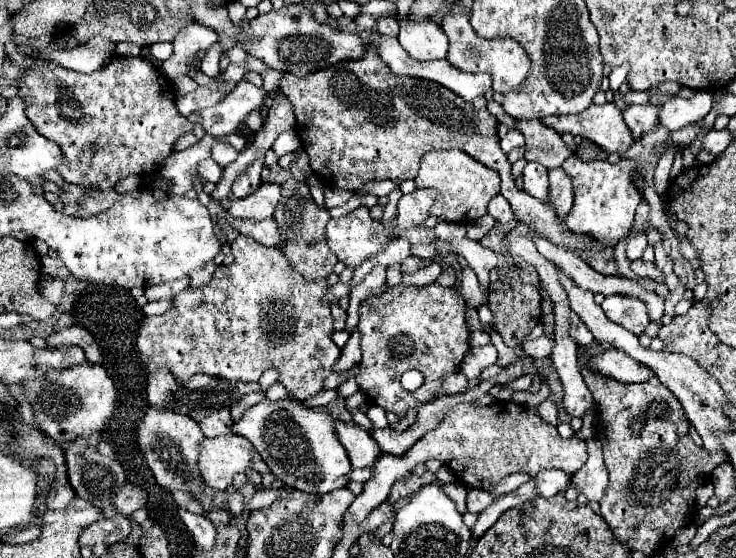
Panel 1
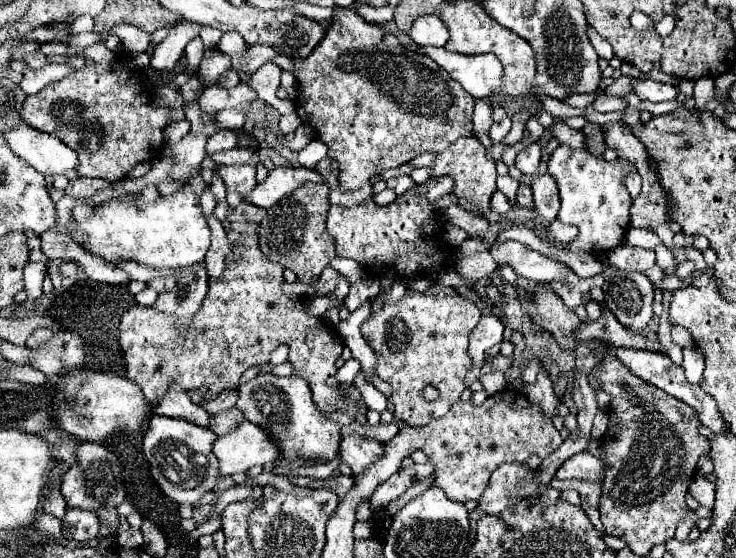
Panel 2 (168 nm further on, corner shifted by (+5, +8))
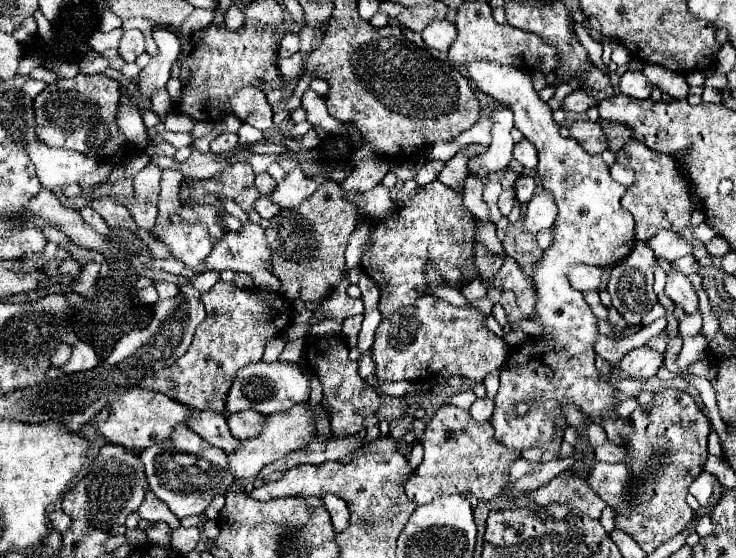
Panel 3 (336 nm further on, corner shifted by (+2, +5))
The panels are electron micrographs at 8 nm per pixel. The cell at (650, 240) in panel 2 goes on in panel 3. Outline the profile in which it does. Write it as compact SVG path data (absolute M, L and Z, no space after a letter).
M660 230L658 234L654 234L652 238L646 240L646 246L650 246L650 250L656 254L656 258L666 258L668 262L682 258L686 254L692 254L692 244L686 242L684 238L680 238L672 230Z

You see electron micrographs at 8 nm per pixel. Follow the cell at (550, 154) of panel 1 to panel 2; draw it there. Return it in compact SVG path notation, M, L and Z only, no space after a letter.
M557 123L553 129L553 137L559 137L561 143L573 149L585 149L585 133L581 129L571 129L567 123Z

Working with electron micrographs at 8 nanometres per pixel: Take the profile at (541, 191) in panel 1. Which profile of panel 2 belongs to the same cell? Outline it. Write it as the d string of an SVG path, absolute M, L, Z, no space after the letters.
M537 143L527 145L525 149L521 149L515 157L515 167L523 173L523 175L533 175L539 167L541 161L541 147Z

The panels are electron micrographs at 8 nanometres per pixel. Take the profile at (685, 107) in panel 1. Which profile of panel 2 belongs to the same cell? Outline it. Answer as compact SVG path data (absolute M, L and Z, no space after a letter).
M633 79L633 93L639 99L651 101L651 103L661 103L661 101L671 101L677 97L677 87L669 83L659 83L653 79Z

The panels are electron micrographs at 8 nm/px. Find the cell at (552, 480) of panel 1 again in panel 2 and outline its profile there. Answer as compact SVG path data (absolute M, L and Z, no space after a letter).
M587 451L573 455L571 459L567 459L559 471L557 471L557 479L585 479L585 481L603 481L603 473L605 473L605 463L601 457L595 457Z

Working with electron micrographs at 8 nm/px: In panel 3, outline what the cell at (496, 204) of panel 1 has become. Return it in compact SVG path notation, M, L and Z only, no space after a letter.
M512 188L504 190L504 192L500 194L500 198L498 198L498 208L500 208L502 216L508 216L508 214L512 212L512 206L514 206L514 204L516 204L516 196L514 196L514 190L512 190Z

